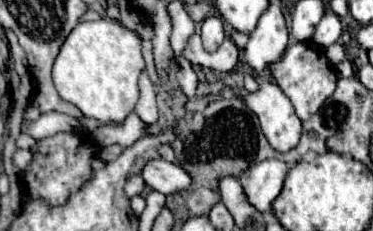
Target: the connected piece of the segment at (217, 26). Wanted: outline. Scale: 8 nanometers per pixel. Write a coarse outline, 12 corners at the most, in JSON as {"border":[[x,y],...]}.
{"border":[[207,16],[201,22],[205,50],[217,50],[225,38],[221,18]]}

